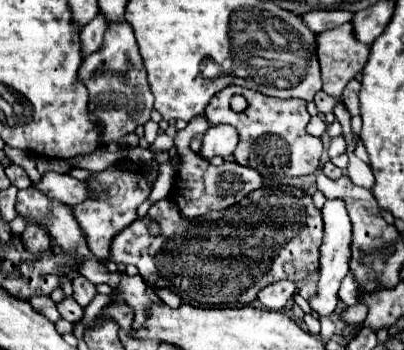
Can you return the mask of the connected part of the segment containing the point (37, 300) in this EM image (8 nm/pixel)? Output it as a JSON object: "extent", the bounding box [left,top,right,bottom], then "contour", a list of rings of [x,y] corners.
{"extent":[30,297,60,323],"contour":[[[32,297],[32,299],[30,299],[30,305],[34,307],[34,311],[42,313],[44,317],[48,317],[52,323],[60,321],[60,315],[58,315],[58,309],[56,309],[56,303],[54,303],[50,297]]]}

